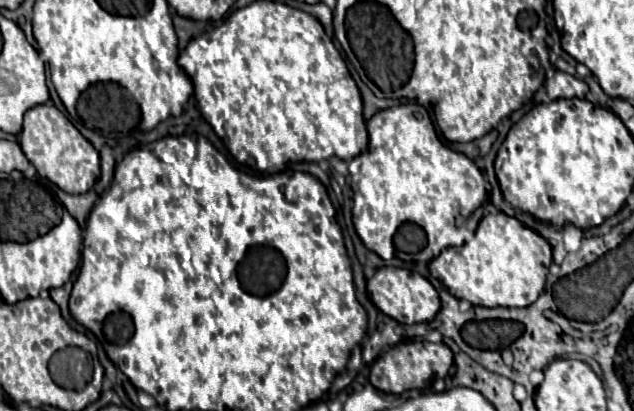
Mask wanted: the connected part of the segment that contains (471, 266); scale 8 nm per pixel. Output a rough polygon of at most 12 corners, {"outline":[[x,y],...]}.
{"outline":[[503,212],[429,270],[455,298],[521,308],[539,298],[546,239]]}

